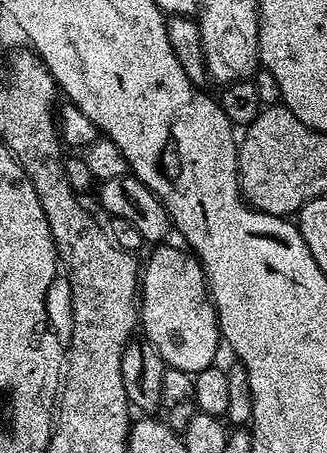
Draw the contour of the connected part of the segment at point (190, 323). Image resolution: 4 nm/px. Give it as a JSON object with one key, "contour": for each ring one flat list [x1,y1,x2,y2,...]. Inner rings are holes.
{"contour":[[158,245,140,271,140,327,167,367,197,373,215,366,220,347,218,313,206,286,198,256,189,250]]}

